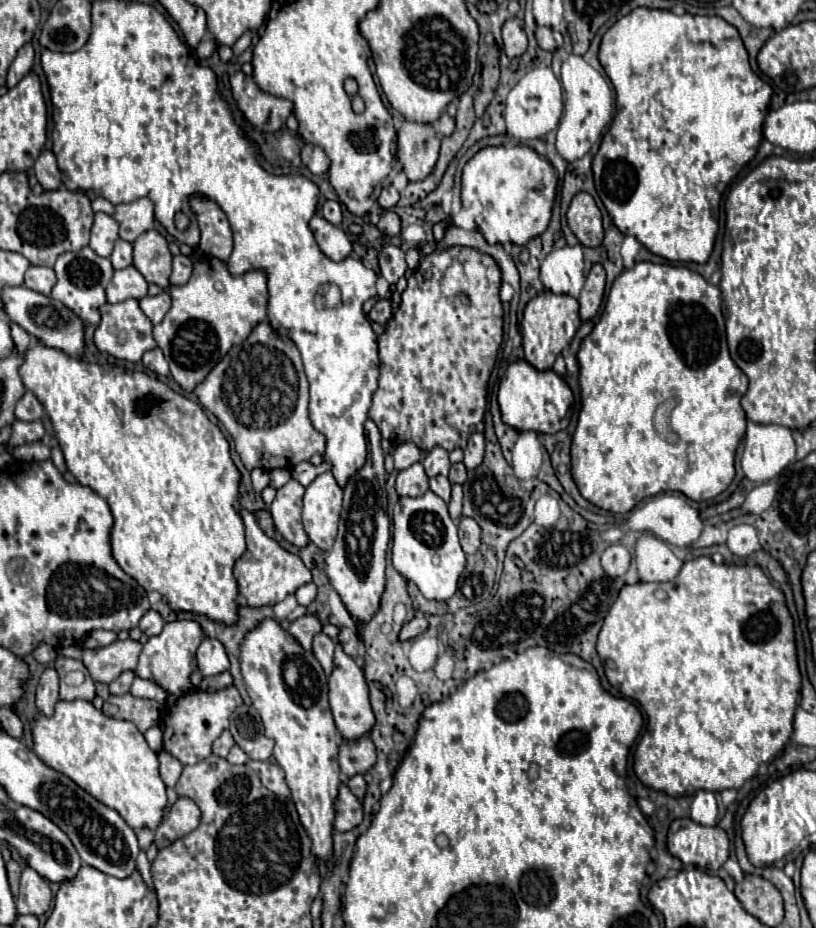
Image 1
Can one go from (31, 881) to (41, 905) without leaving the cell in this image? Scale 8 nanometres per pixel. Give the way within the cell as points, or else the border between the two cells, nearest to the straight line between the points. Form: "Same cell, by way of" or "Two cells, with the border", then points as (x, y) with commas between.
Same cell, by way of (37, 893)

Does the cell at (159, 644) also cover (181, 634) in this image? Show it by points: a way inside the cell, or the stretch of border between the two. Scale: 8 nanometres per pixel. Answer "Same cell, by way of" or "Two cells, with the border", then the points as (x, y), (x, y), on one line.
Same cell, by way of (169, 632)

